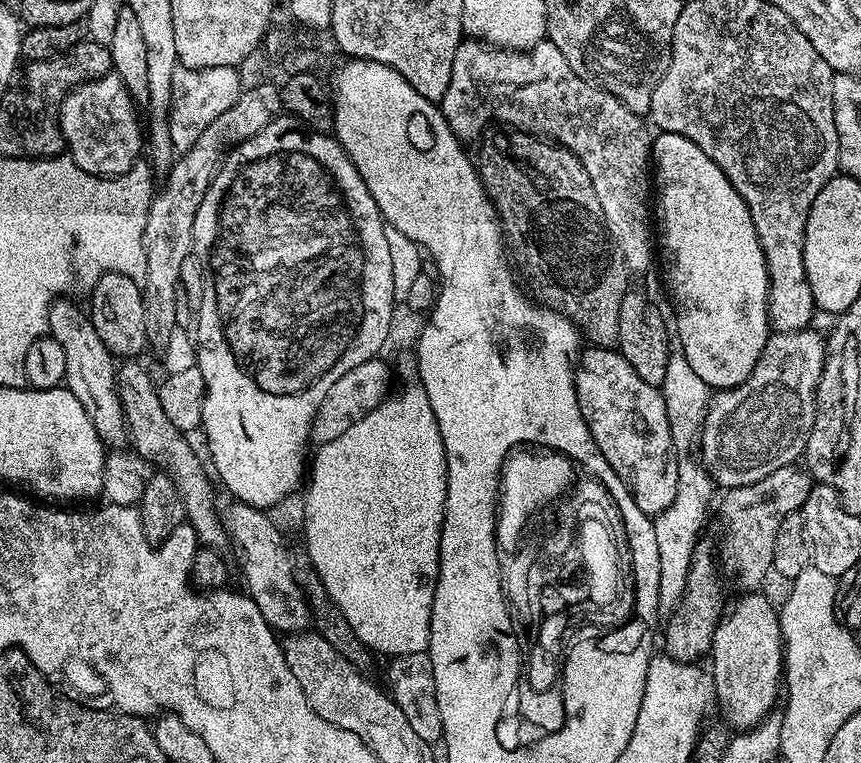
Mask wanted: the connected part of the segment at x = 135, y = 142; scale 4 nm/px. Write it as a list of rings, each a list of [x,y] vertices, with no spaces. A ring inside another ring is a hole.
[[[109,74],[76,85],[60,104],[60,133],[64,136],[67,155],[92,176],[107,178],[129,172],[141,159],[140,148],[142,152],[146,144],[142,120],[140,124],[135,107],[124,79],[118,75]]]

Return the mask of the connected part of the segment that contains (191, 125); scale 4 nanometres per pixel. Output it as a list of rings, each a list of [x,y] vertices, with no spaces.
[[[177,66],[174,70],[174,86],[172,87],[172,108],[168,111],[168,125],[173,149],[187,150],[191,148],[196,136],[222,110],[230,110],[240,97],[242,83],[235,67],[227,68],[185,68]]]

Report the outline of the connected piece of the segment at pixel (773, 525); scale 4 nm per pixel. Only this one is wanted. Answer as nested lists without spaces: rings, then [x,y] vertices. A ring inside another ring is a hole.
[[[791,464],[782,466],[782,470],[774,470],[774,474],[766,474],[766,478],[750,486],[729,488],[723,493],[724,505],[720,508],[720,516],[728,531],[728,548],[736,563],[736,580],[744,587],[741,589],[759,589],[768,572],[770,576],[774,542],[778,542],[778,526],[782,526],[790,514],[803,509],[806,498],[812,493],[813,483],[811,475],[803,467]]]

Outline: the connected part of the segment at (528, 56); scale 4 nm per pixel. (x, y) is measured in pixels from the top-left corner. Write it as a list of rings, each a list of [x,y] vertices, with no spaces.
[[[546,38],[539,40],[538,43],[527,50],[493,48],[491,44],[485,44],[482,40],[461,39],[458,50],[454,54],[454,70],[450,70],[450,86],[446,86],[446,94],[439,100],[438,107],[441,114],[446,118],[450,130],[461,142],[469,142],[468,140],[479,141],[485,135],[486,129],[492,126],[487,126],[487,124],[492,124],[495,120],[501,120],[504,124],[512,124],[504,126],[511,126],[513,129],[535,134],[541,138],[551,138],[555,143],[562,144],[565,148],[570,149],[582,162],[582,166],[586,166],[586,174],[590,174],[590,182],[594,182],[594,194],[598,194],[598,202],[602,202],[602,210],[608,228],[616,237],[616,245],[620,247],[620,253],[624,255],[624,265],[628,268],[629,273],[644,272],[651,266],[652,248],[654,252],[654,228],[653,225],[652,228],[648,225],[648,208],[650,212],[650,161],[652,158],[653,137],[650,132],[648,136],[649,125],[645,123],[641,116],[634,114],[621,100],[614,98],[609,92],[603,92],[601,88],[596,88],[593,84],[588,84],[582,78],[578,78],[578,74],[574,74],[574,70],[570,70],[566,58],[562,58],[562,50],[558,50],[558,46],[554,46]]]

